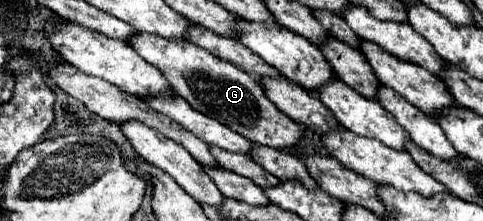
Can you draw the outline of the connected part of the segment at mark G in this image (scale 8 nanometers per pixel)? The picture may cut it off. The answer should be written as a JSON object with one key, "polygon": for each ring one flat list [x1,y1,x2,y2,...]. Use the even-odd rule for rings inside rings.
{"polygon":[[137,34,135,42,131,42,133,50,145,58,149,64,157,66,167,80,171,80,173,90,185,98,195,110,201,114,219,120,221,124,229,126,231,130,251,138,255,144,263,144,269,148,285,150,295,148,303,140,303,130,297,122,285,116,267,96,265,90,255,78,247,72,231,66,209,54,207,50,195,46,193,42,171,42,167,38,159,38,155,34]]}

